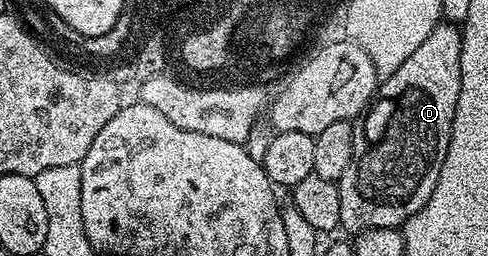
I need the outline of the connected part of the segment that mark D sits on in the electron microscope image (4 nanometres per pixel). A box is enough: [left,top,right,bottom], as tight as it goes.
[338,23,463,235]

